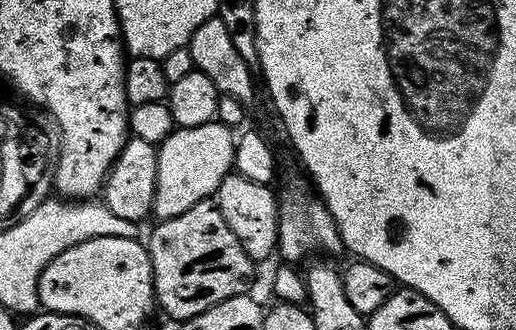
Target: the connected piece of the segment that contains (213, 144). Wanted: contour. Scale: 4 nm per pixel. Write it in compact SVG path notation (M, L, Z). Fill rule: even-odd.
M218 120L199 124L199 128L174 129L173 134L160 143L157 152L159 172L153 214L158 219L179 216L179 212L187 212L191 204L212 199L221 181L233 170L236 147L234 131Z

